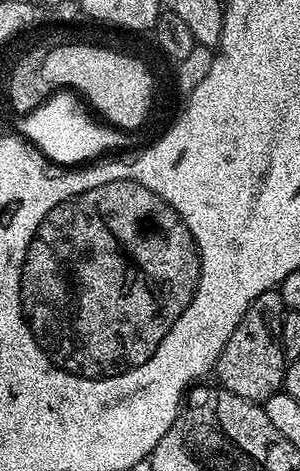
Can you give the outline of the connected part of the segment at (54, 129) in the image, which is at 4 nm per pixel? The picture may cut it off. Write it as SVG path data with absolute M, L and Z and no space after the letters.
M59 90L32 113L20 117L18 133L40 148L47 159L60 166L79 166L98 159L103 152L127 149L138 144L139 134L133 130L118 129L91 118L92 113L69 90Z

